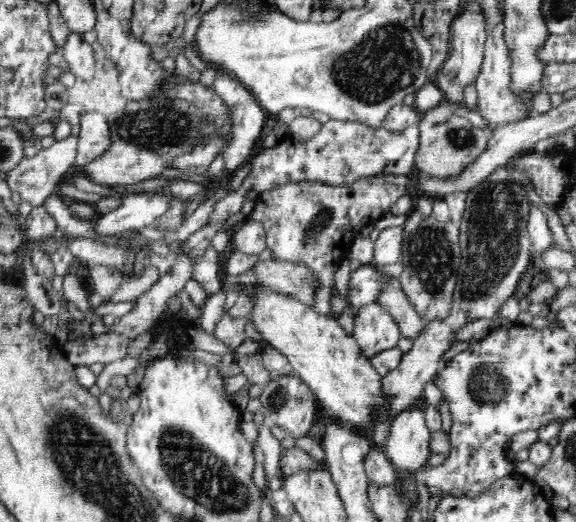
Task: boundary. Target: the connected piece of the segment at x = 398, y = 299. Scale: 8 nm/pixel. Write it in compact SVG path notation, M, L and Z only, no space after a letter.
M385 277L378 302L392 315L396 325L399 326L401 336L413 341L425 328L426 322L418 315L408 296L402 291L399 278Z

